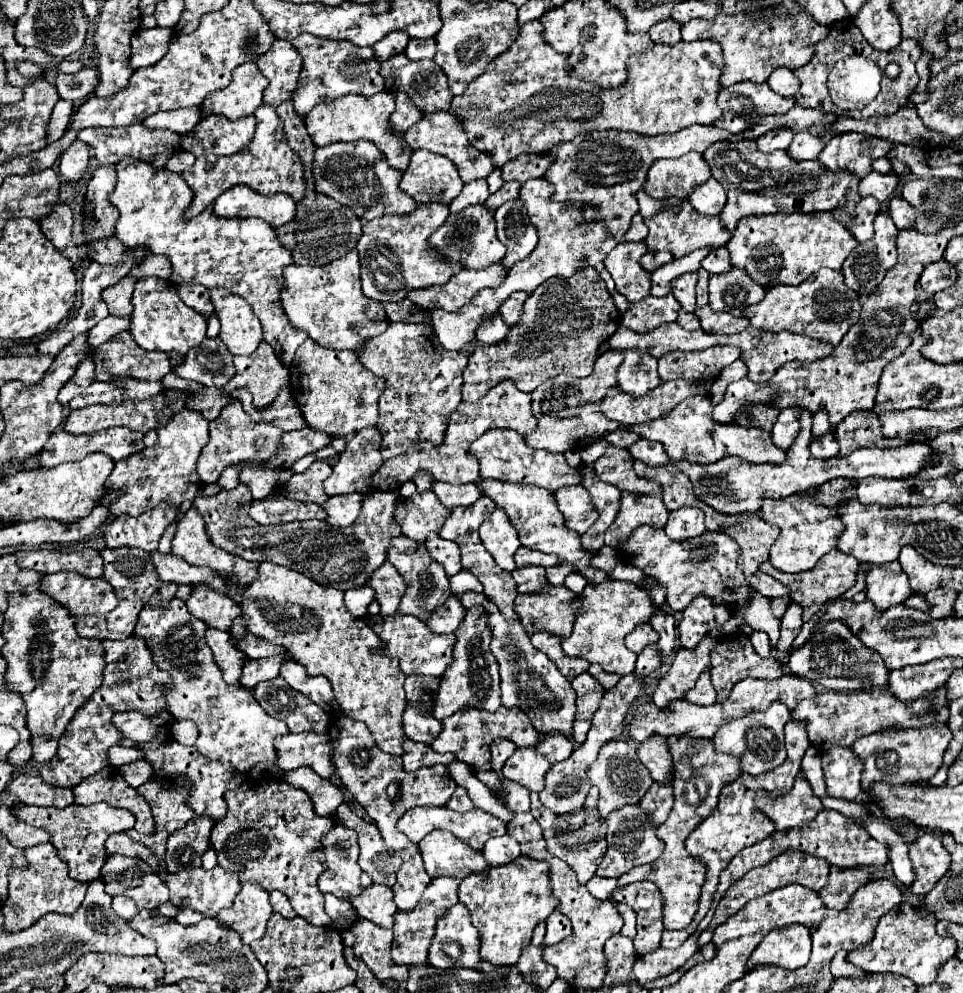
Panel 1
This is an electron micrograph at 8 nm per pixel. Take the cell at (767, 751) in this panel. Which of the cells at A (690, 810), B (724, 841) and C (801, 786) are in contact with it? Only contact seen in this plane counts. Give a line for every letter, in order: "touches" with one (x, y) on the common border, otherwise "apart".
A: touches (728, 753)
B: touches (777, 765)
C: apart

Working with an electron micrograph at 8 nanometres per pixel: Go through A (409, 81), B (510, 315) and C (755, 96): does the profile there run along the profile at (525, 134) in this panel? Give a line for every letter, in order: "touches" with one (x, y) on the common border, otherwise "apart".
A: touches (450, 103)
B: apart
C: touches (718, 106)

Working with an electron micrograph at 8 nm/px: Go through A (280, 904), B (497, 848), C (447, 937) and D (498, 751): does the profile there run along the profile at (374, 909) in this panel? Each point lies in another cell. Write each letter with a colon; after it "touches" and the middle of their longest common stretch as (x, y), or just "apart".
A: apart
B: apart
C: apart
D: apart

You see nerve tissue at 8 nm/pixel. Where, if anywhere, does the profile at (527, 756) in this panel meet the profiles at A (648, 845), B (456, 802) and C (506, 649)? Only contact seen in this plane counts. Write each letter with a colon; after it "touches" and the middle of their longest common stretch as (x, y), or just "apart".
A: apart
B: apart
C: touches (554, 732)

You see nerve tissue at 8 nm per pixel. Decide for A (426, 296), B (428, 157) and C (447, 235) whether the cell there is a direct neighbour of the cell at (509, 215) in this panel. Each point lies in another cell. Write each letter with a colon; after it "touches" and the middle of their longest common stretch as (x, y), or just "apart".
A: touches (503, 266)
B: apart
C: touches (498, 238)

